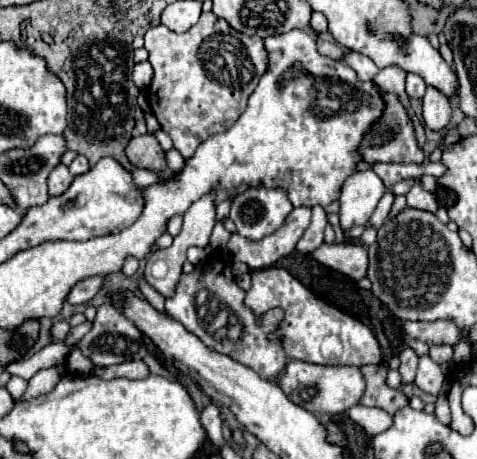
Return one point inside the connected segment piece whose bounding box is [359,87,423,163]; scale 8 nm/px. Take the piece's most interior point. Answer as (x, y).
(391, 139)

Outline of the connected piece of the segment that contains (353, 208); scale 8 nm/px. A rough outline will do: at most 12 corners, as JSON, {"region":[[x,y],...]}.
{"region":[[371,169],[349,175],[341,227],[365,225],[387,187]]}

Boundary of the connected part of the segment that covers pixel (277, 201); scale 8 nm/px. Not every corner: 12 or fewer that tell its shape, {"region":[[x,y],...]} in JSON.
{"region":[[251,185],[233,199],[239,235],[275,233],[293,205],[285,189]]}

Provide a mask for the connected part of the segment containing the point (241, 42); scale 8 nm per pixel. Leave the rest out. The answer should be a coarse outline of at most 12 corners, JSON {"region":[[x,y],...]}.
{"region":[[213,13],[145,33],[149,103],[183,159],[227,131],[267,69]]}

